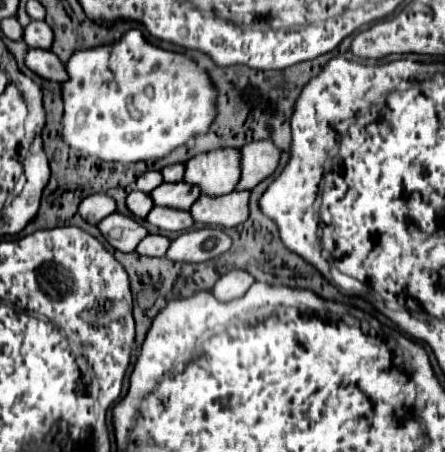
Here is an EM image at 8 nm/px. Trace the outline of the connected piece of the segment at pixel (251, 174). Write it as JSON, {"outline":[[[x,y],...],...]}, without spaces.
{"outline":[[[259,140],[243,146],[241,150],[241,178],[235,190],[251,190],[263,178],[273,174],[279,162],[279,150],[269,140]]]}

